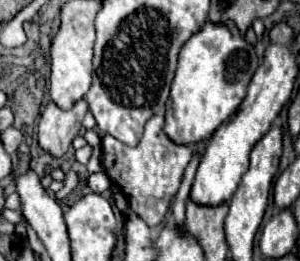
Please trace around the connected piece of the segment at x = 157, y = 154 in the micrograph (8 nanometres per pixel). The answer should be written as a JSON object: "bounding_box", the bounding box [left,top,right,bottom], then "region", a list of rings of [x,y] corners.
{"bounding_box":[103,115,193,227],"region":[[[155,115],[147,121],[145,133],[137,147],[117,143],[117,139],[109,137],[109,135],[103,137],[105,175],[109,179],[113,179],[113,183],[127,197],[131,211],[135,211],[149,227],[159,225],[163,221],[165,213],[169,211],[169,205],[171,205],[173,197],[177,195],[181,177],[185,173],[185,167],[191,161],[191,155],[193,155],[193,151],[189,145],[175,145],[163,133],[163,117],[161,115]]]}

